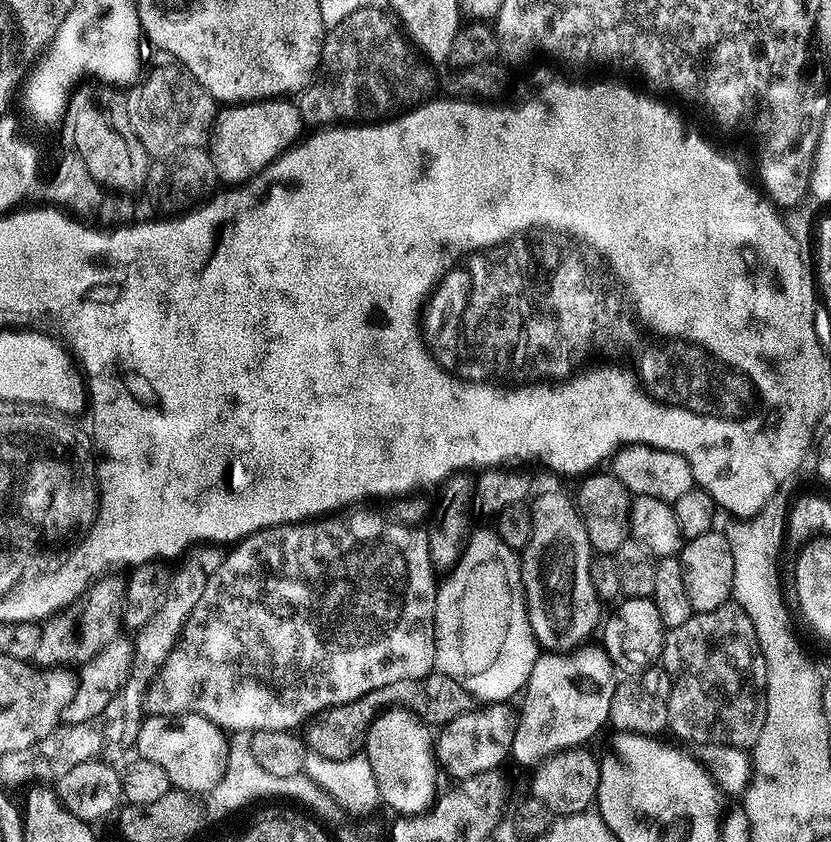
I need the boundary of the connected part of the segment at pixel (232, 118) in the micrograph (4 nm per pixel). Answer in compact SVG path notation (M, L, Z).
M288 98L253 100L251 104L221 107L216 113L210 141L210 153L219 179L228 186L251 180L297 143L305 128L299 103Z

